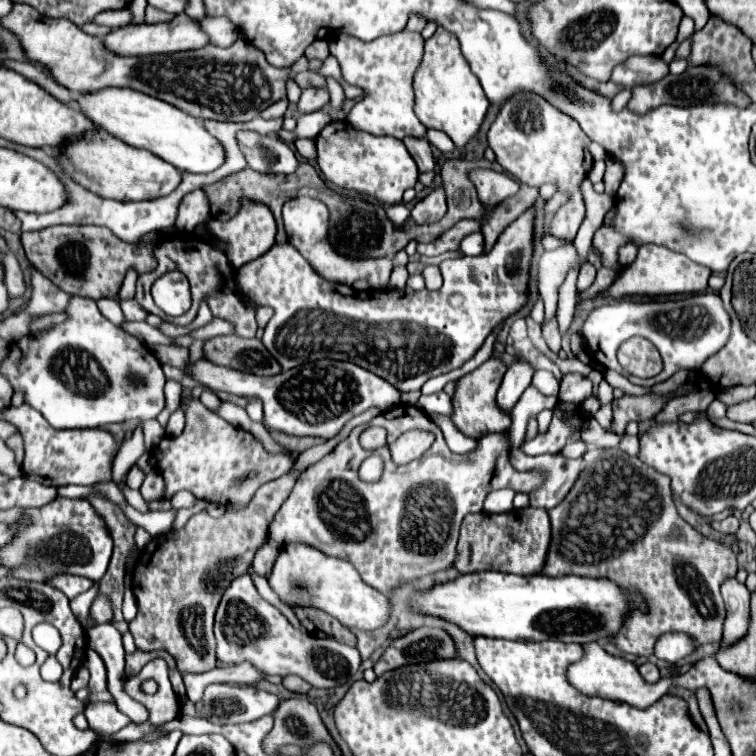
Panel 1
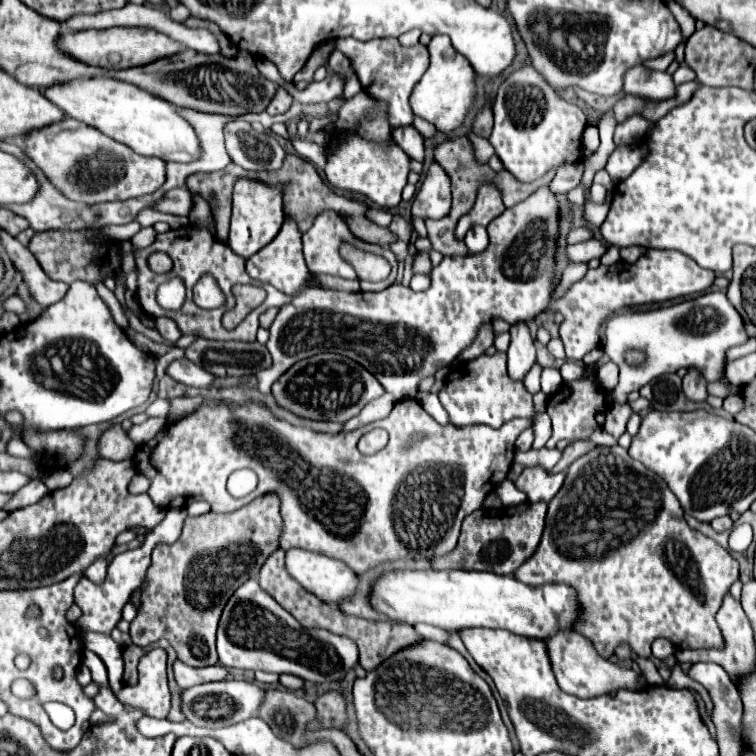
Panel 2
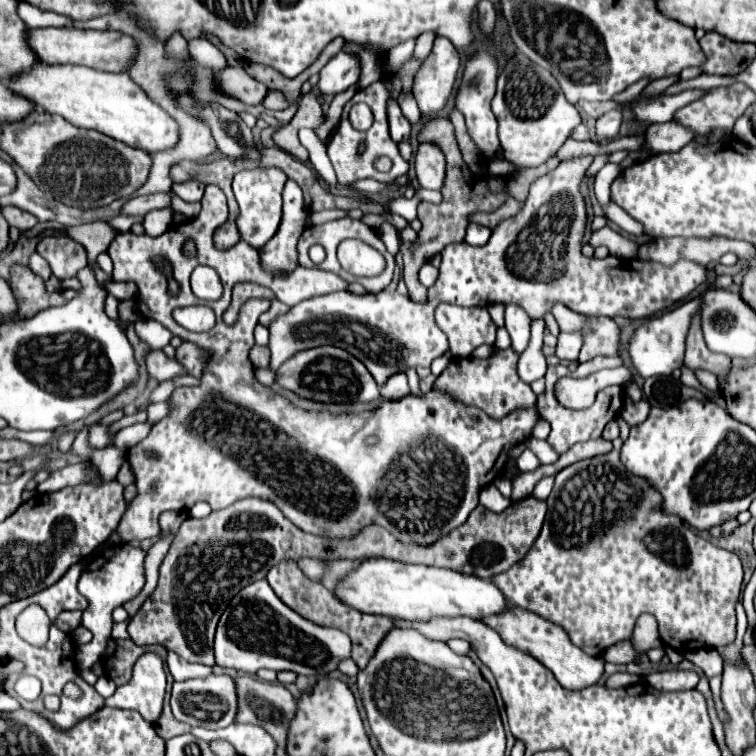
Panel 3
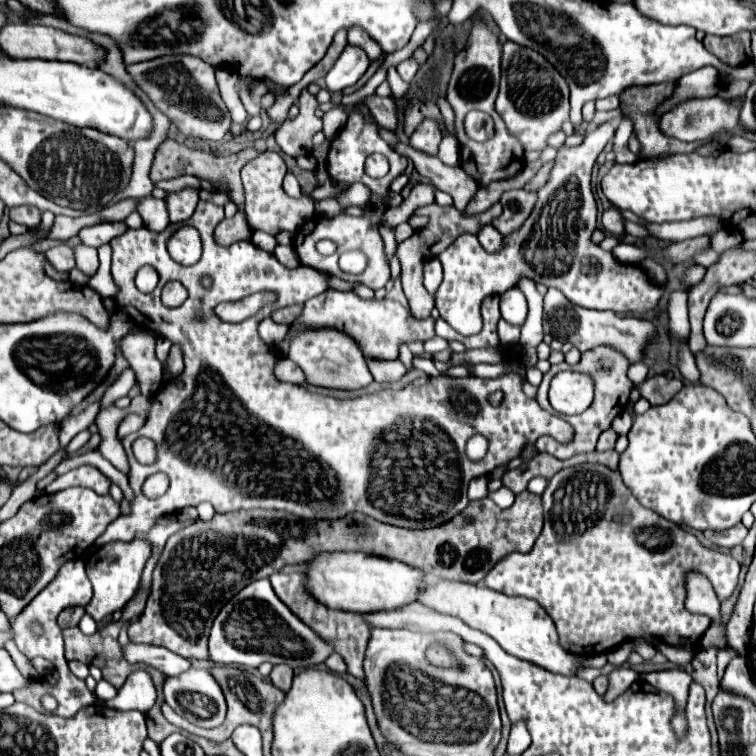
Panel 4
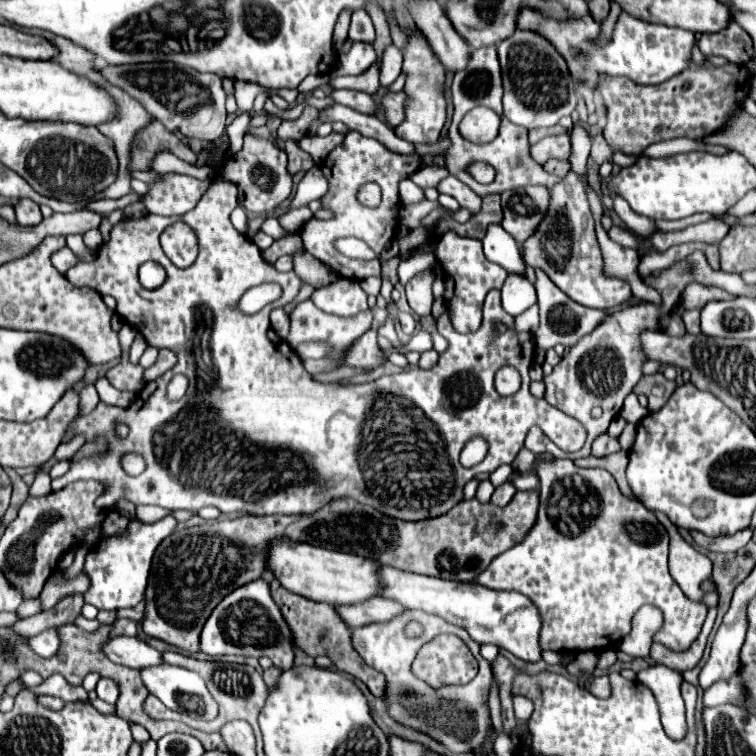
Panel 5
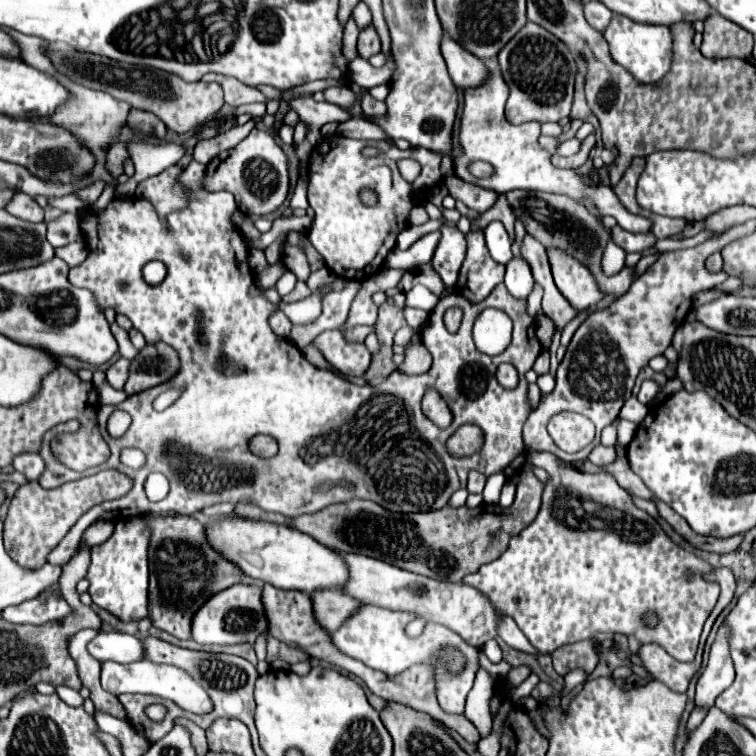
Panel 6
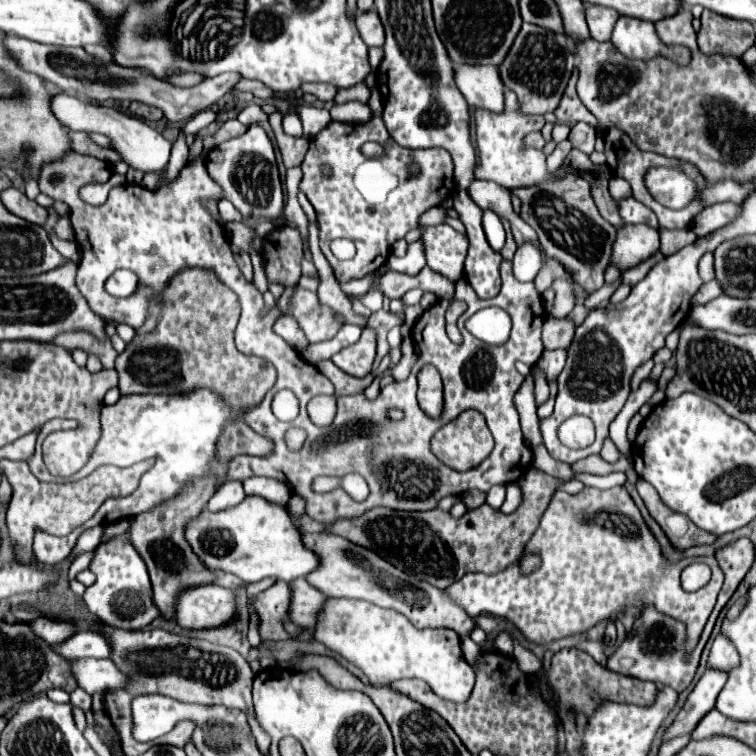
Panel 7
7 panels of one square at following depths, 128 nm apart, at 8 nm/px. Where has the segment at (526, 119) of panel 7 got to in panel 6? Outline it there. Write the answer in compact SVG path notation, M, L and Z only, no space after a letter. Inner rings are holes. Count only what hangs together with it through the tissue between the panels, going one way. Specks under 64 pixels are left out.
M496 60L486 62L490 68L490 80L486 80L484 86L476 90L466 90L464 94L464 112L462 112L462 124L460 124L460 144L464 148L464 156L454 158L456 166L456 176L478 184L482 188L490 188L498 194L506 194L510 190L522 188L522 190L544 190L544 192L554 192L554 194L566 194L574 200L586 200L590 198L600 212L600 216L612 216L616 218L618 226L622 226L628 232L648 232L652 222L644 216L636 216L628 212L618 196L612 192L610 186L588 186L580 180L580 176L574 170L558 170L550 162L550 152L538 146L538 136L540 136L540 122L528 122L514 126L504 118L504 104L508 100L508 86L500 74L500 68ZM474 160L482 160L492 164L494 174L488 178L476 178L470 174L468 166Z

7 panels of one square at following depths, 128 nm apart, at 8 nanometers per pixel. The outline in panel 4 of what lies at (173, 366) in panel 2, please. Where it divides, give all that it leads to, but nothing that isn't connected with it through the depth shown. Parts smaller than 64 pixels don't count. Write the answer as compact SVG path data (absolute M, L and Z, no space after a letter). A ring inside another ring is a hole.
M148 332L124 336L118 342L118 350L134 368L138 380L144 380L144 386L140 386L142 394L152 396L162 382L162 364L154 356L154 336Z

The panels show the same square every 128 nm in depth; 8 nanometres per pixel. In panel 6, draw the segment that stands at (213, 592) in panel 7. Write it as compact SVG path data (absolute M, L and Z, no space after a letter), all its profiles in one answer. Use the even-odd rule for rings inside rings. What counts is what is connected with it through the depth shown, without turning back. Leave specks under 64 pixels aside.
M234 584L208 598L192 616L192 640L200 644L254 644L260 632L268 632L268 620L262 608L262 590L258 586Z

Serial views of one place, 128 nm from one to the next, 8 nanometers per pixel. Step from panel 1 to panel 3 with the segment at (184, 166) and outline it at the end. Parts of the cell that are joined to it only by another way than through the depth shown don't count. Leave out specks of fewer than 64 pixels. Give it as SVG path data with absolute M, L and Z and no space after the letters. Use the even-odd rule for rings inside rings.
M36 62L34 68L12 76L12 80L8 82L8 88L12 92L16 92L18 96L34 102L38 108L42 108L48 114L58 114L78 128L98 130L110 138L116 138L132 148L140 148L144 152L166 150L172 144L176 144L176 138L178 138L178 124L158 104L148 100L146 92L132 78L128 78L128 74L124 74L124 72L112 74L112 72L92 70L86 66L68 66L68 64L66 66L64 64L50 66L44 62Z

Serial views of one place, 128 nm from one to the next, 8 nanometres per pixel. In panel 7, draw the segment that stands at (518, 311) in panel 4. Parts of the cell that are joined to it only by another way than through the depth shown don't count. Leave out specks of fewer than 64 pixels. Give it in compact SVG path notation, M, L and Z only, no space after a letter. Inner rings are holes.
M524 242L514 254L514 276L520 282L534 280L542 268L542 252L534 242Z

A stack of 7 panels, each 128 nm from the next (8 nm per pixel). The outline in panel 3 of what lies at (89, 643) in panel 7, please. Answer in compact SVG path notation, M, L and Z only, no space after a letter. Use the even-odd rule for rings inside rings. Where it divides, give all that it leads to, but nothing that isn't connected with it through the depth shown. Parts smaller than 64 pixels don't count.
M168 652L166 666L172 672L174 680L190 680L190 678L202 678L202 676L212 674L210 666L204 666L204 664L198 664L198 662L186 662L184 658L180 658L174 652Z

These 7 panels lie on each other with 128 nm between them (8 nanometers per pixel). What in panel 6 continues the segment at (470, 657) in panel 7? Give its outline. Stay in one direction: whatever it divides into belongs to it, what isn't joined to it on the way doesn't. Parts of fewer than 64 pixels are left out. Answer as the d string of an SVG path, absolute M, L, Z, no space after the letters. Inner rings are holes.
M478 668L474 688L468 694L466 700L466 716L472 720L482 736L488 736L492 732L492 716L490 716L490 698L494 692L494 680L484 668Z

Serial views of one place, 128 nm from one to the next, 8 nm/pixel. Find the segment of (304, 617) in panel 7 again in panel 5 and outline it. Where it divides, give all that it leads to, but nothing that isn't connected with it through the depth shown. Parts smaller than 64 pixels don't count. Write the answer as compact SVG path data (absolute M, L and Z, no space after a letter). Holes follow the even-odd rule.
M374 596L374 598L360 602L360 604L344 604L340 608L336 606L336 612L346 626L360 628L364 624L392 620L392 616L398 616L400 612L404 612L404 606L400 606L392 600L384 600L380 596Z

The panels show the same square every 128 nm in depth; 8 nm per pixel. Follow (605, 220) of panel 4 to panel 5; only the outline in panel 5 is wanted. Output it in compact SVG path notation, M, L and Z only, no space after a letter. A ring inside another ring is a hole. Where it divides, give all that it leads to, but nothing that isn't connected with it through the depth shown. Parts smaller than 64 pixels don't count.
M616 196L616 198L614 198L614 212L618 214L618 218L622 220L622 224L624 224L628 230L632 230L634 234L638 234L638 236L642 236L642 238L648 238L650 234L658 232L656 220L632 212L632 208L628 208L628 202L626 202L622 196Z

